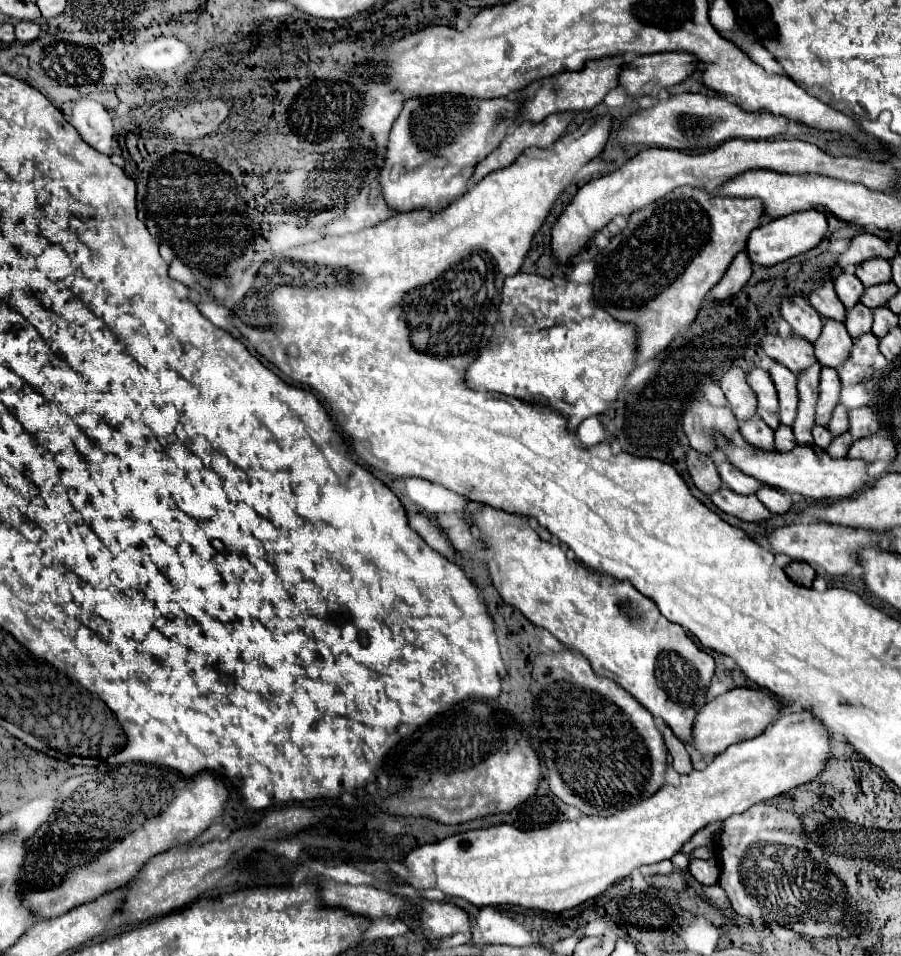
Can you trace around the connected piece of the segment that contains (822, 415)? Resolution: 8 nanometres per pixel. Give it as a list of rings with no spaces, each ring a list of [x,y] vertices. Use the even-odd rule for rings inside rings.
[[[823,367],[821,369],[821,381],[819,381],[819,401],[815,409],[815,423],[817,425],[827,425],[831,419],[831,413],[839,401],[839,375],[833,367]]]

